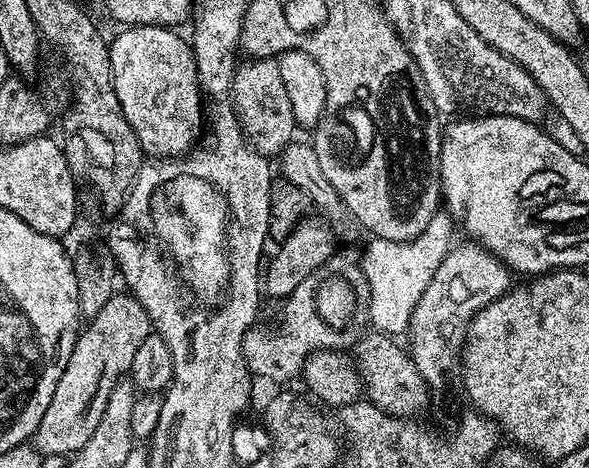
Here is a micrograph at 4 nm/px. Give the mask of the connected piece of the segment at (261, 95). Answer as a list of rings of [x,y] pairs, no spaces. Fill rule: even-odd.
[[[277,57],[251,58],[243,61],[234,71],[231,100],[243,136],[262,155],[281,155],[295,141],[296,127],[292,116],[292,104],[288,101],[288,92],[280,76]]]

